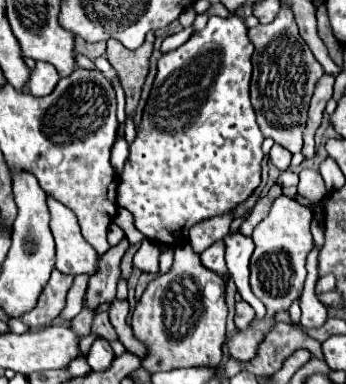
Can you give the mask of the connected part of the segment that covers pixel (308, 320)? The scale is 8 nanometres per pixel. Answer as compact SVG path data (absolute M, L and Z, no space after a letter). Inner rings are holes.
M314 247L312 253L308 255L308 263L306 263L306 269L308 269L308 277L306 277L306 283L304 283L304 291L302 291L302 297L300 297L300 307L302 307L302 317L300 317L300 323L308 329L312 327L322 327L328 319L326 315L326 307L318 301L318 297L314 295L314 285L318 281L318 249Z

